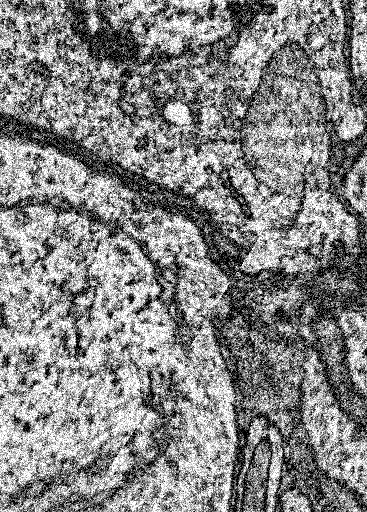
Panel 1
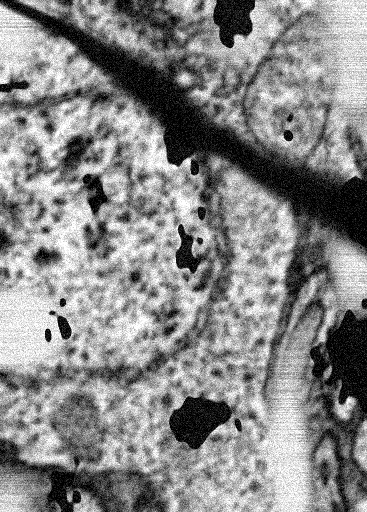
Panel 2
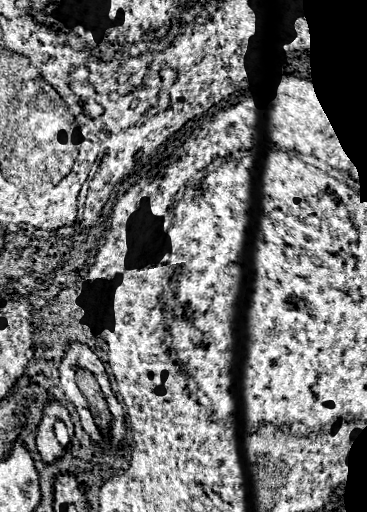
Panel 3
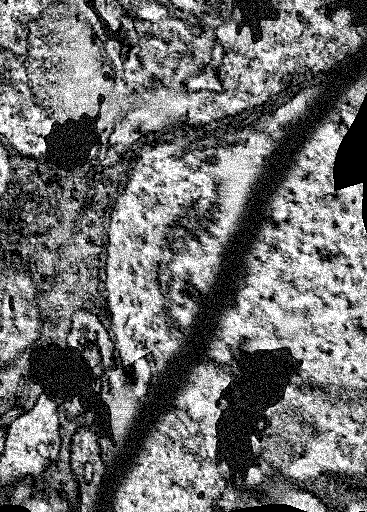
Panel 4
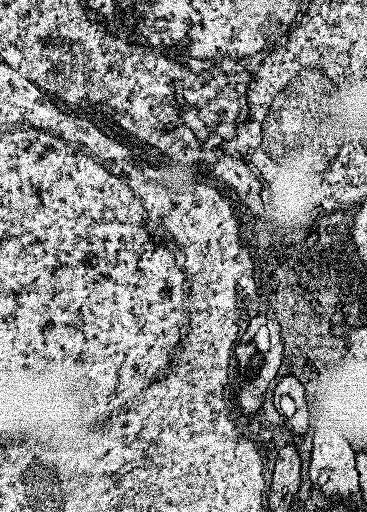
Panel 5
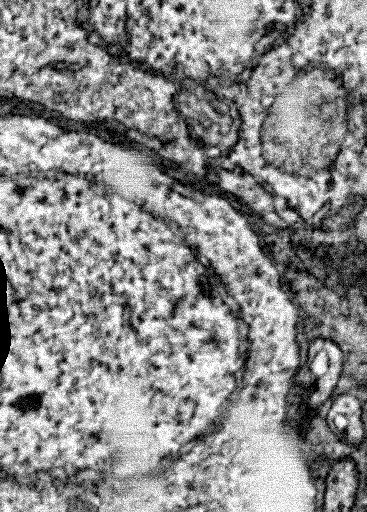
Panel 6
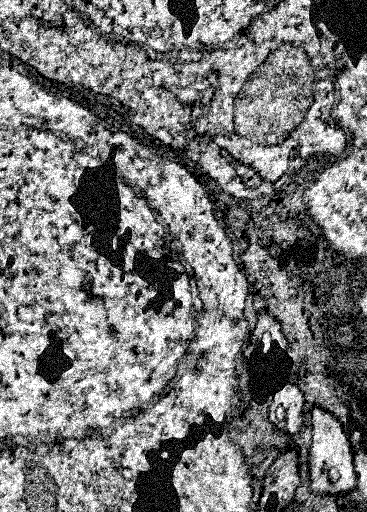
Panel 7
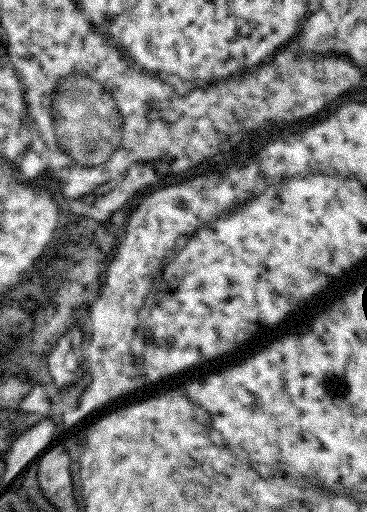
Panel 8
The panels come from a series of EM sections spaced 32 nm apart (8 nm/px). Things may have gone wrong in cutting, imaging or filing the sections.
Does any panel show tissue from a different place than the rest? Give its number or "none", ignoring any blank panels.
none

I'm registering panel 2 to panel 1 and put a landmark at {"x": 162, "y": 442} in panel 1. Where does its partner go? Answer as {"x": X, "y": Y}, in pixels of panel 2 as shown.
{"x": 201, "y": 317}

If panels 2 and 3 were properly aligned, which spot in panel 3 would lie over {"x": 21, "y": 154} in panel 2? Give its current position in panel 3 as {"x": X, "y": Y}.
{"x": 287, "y": 202}

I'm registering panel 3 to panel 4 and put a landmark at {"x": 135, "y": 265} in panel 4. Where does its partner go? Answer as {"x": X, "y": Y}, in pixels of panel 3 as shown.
{"x": 133, "y": 305}

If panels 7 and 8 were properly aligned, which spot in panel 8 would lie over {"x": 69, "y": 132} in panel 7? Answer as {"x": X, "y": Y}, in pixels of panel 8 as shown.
{"x": 284, "y": 176}

